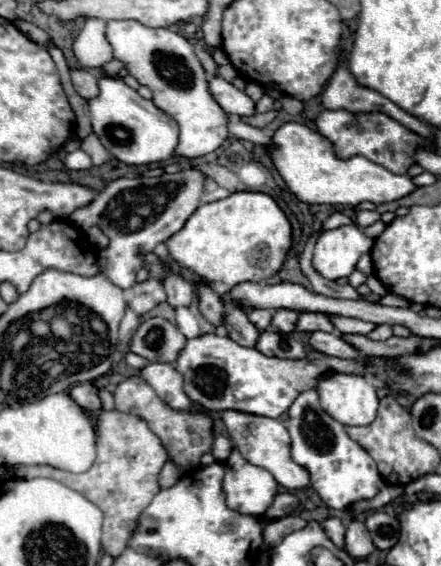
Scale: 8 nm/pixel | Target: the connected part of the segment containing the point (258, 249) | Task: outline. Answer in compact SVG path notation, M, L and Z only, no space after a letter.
M233 192L225 200L201 204L189 216L185 226L177 234L173 234L173 238L167 240L167 250L179 266L197 272L203 280L235 286L239 282L261 282L275 276L281 270L291 244L291 222L271 196L263 192Z

